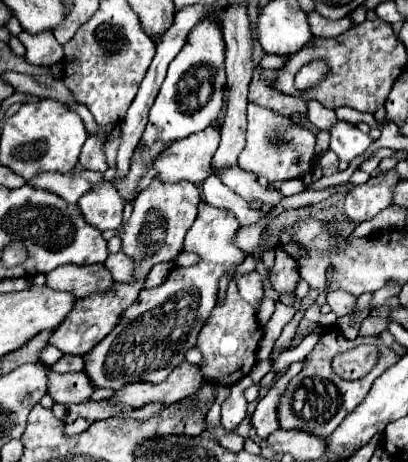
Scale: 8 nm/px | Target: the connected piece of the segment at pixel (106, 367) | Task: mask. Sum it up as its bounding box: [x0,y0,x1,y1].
[84,202,244,390]

